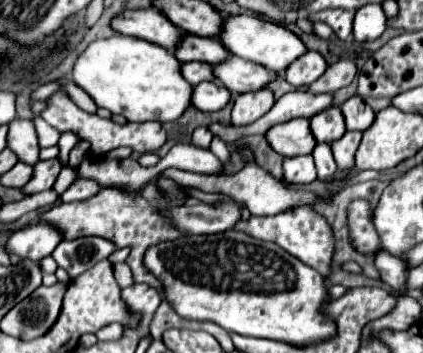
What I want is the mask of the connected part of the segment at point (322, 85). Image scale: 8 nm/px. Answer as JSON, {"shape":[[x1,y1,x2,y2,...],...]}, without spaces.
{"shape":[[339,60,327,68,327,72,315,80,311,86,307,86,309,92,313,94,323,94,323,92,337,92,343,86,349,86,351,80,357,74,357,66,351,60]]}

